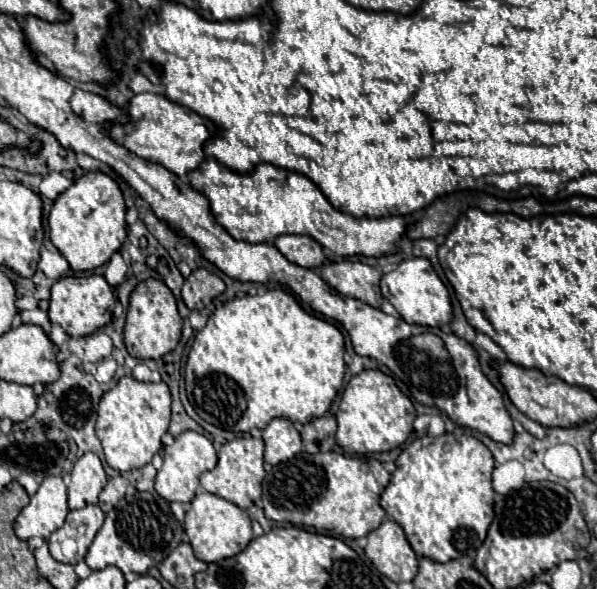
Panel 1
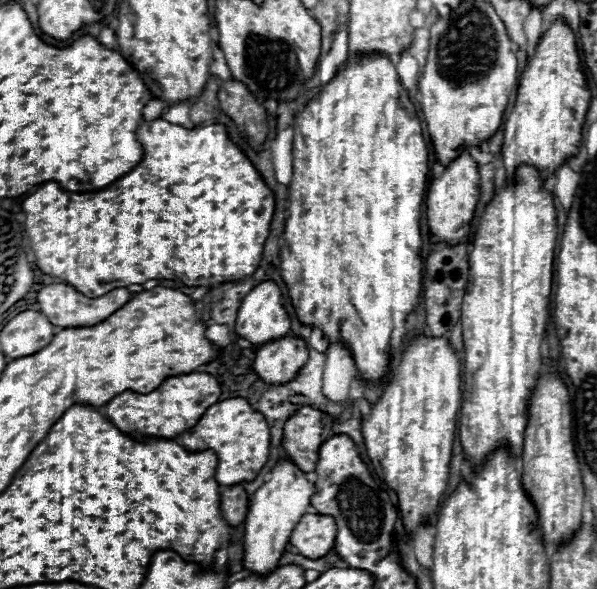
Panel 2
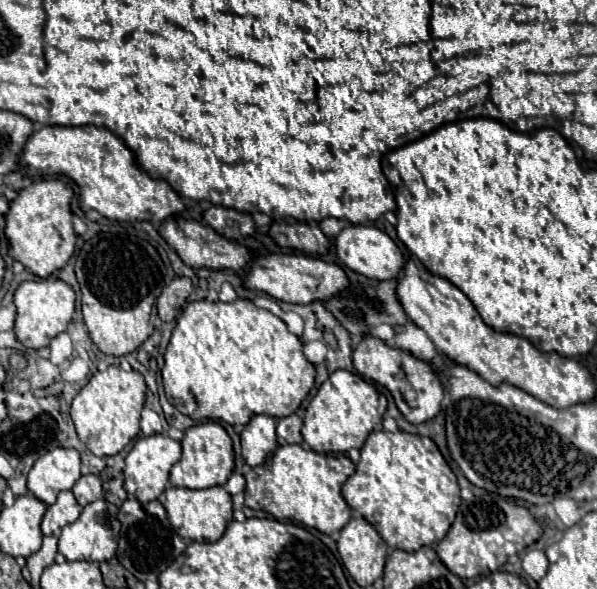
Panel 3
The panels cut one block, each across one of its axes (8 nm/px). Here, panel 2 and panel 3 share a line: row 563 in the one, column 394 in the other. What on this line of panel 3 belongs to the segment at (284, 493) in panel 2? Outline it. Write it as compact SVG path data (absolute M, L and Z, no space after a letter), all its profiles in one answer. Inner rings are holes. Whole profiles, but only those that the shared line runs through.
M350 224L336 236L336 254L344 266L354 270L356 274L362 274L370 280L394 280L400 276L404 268L404 256L400 248L394 244L394 240L378 230L376 226L358 226Z

